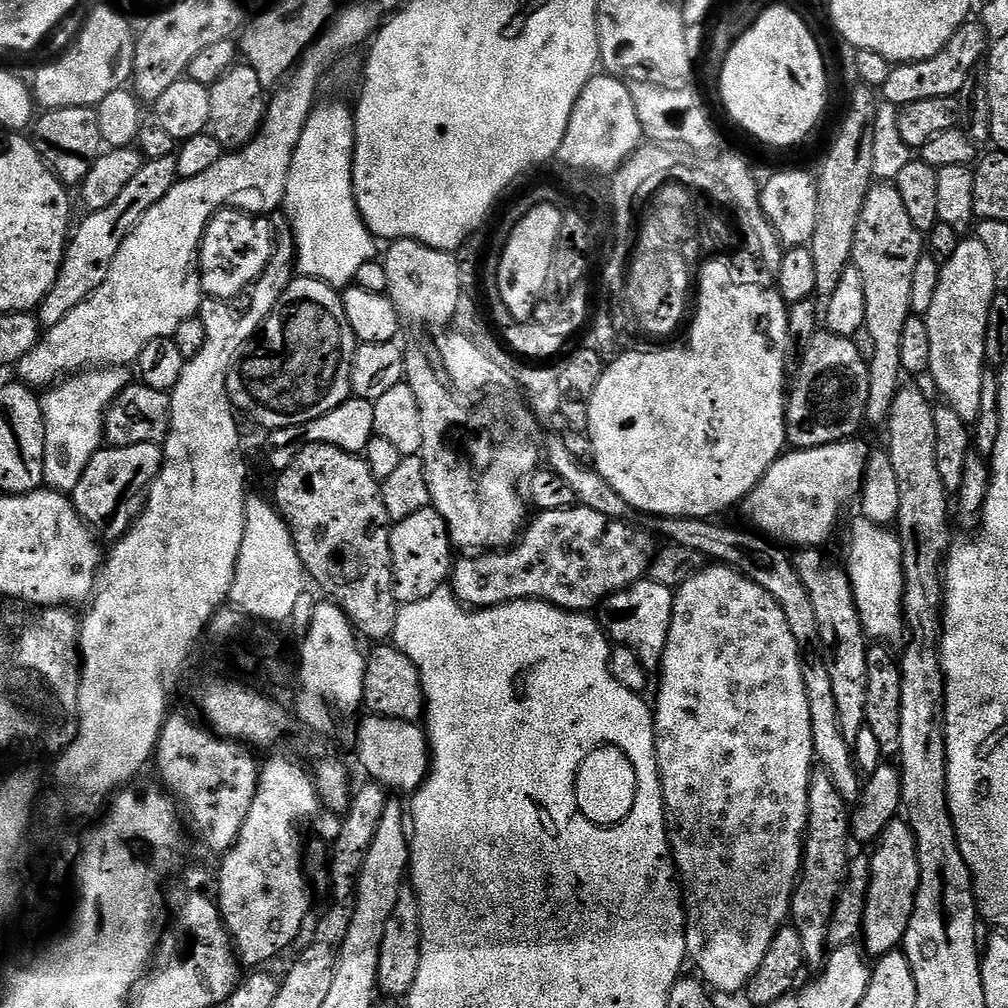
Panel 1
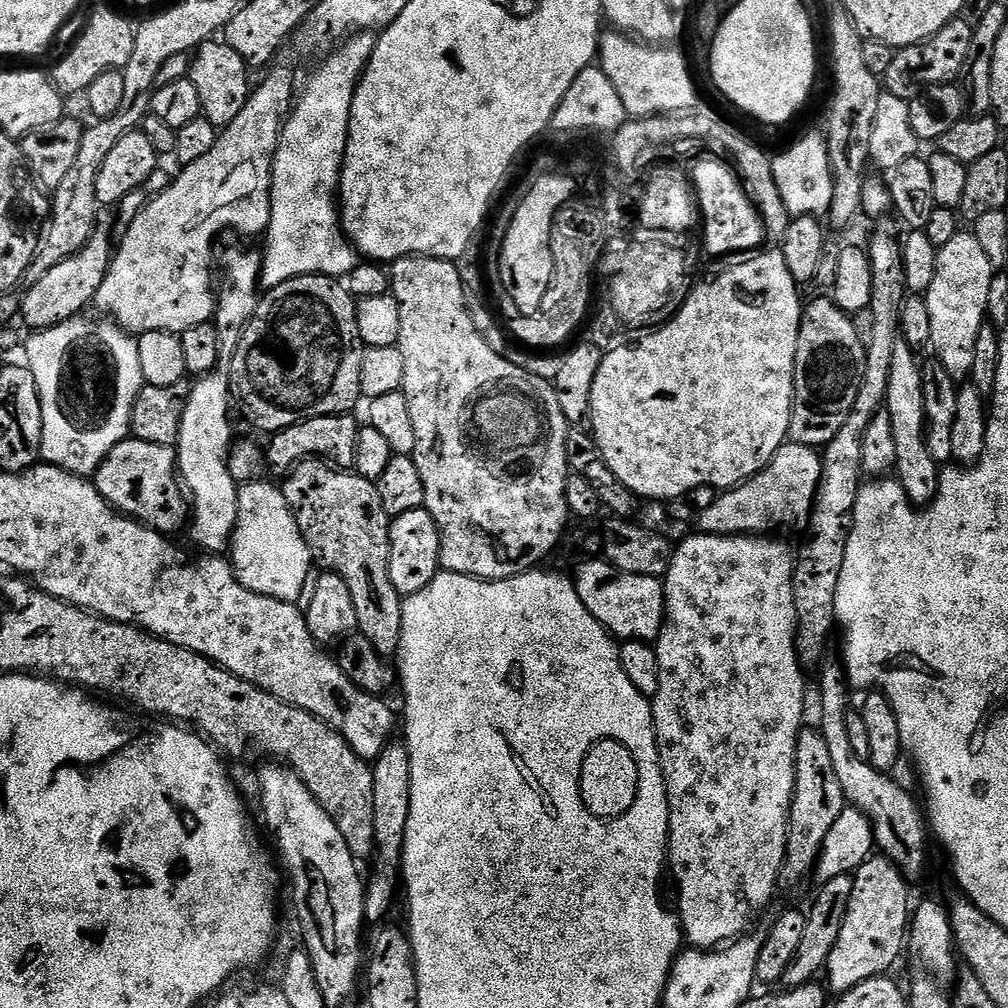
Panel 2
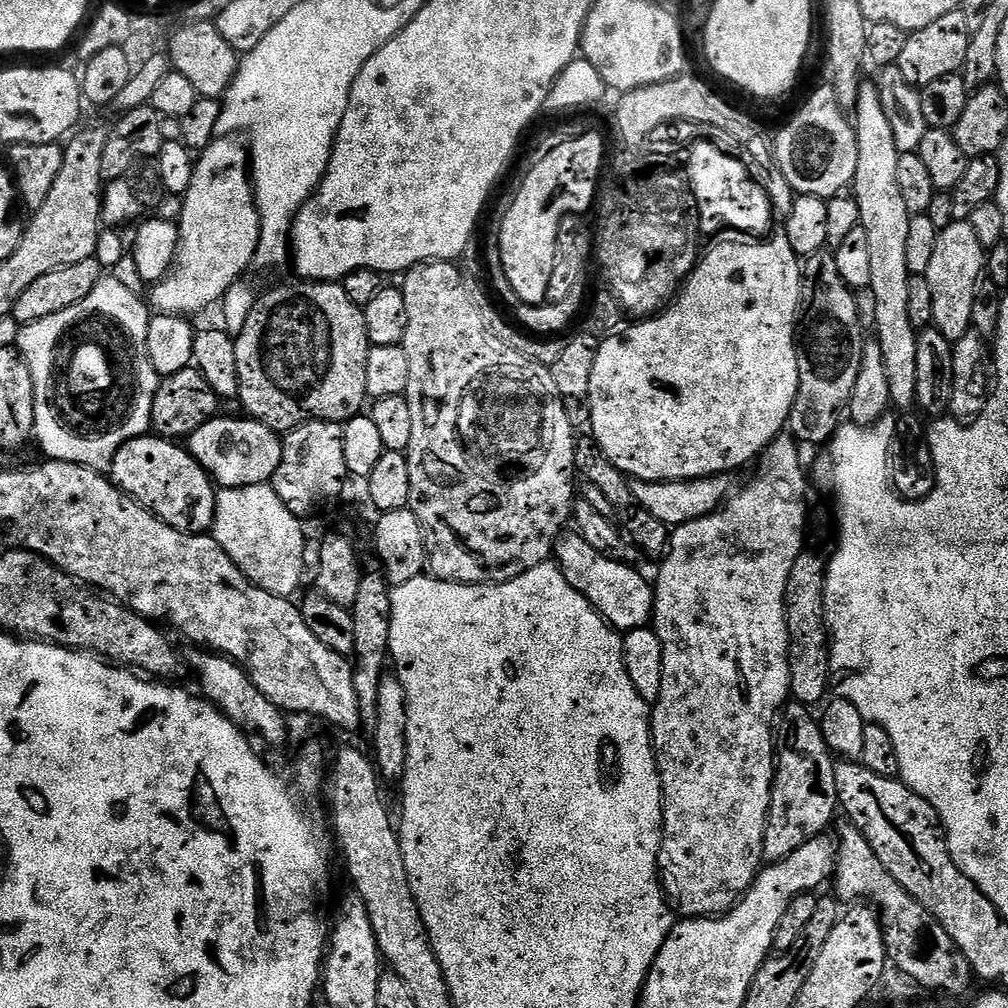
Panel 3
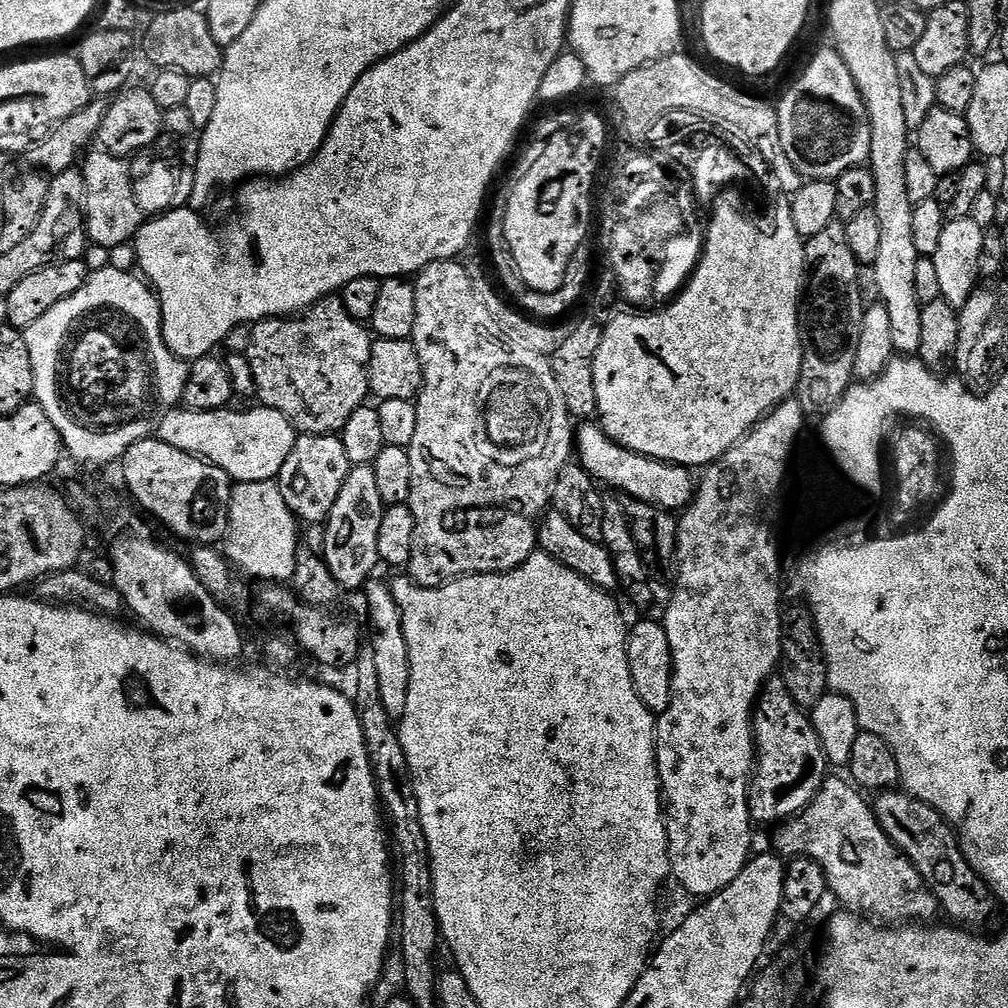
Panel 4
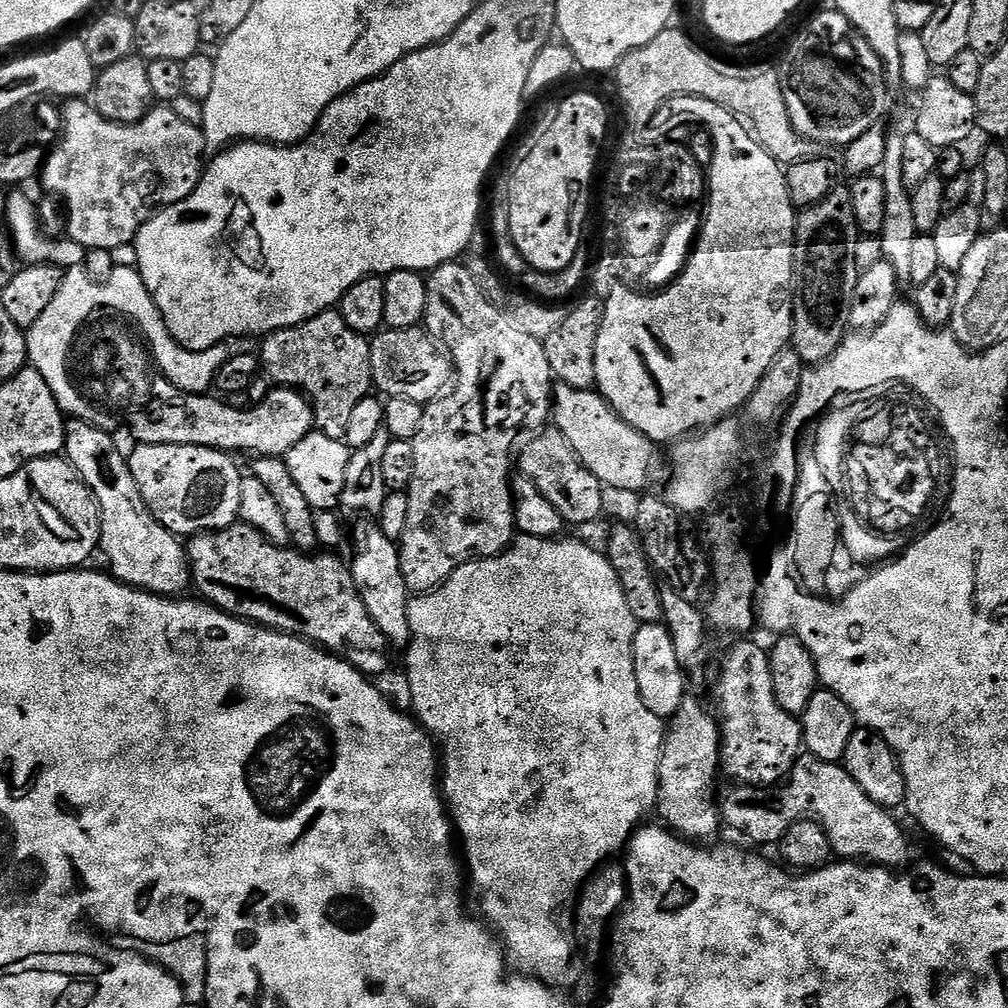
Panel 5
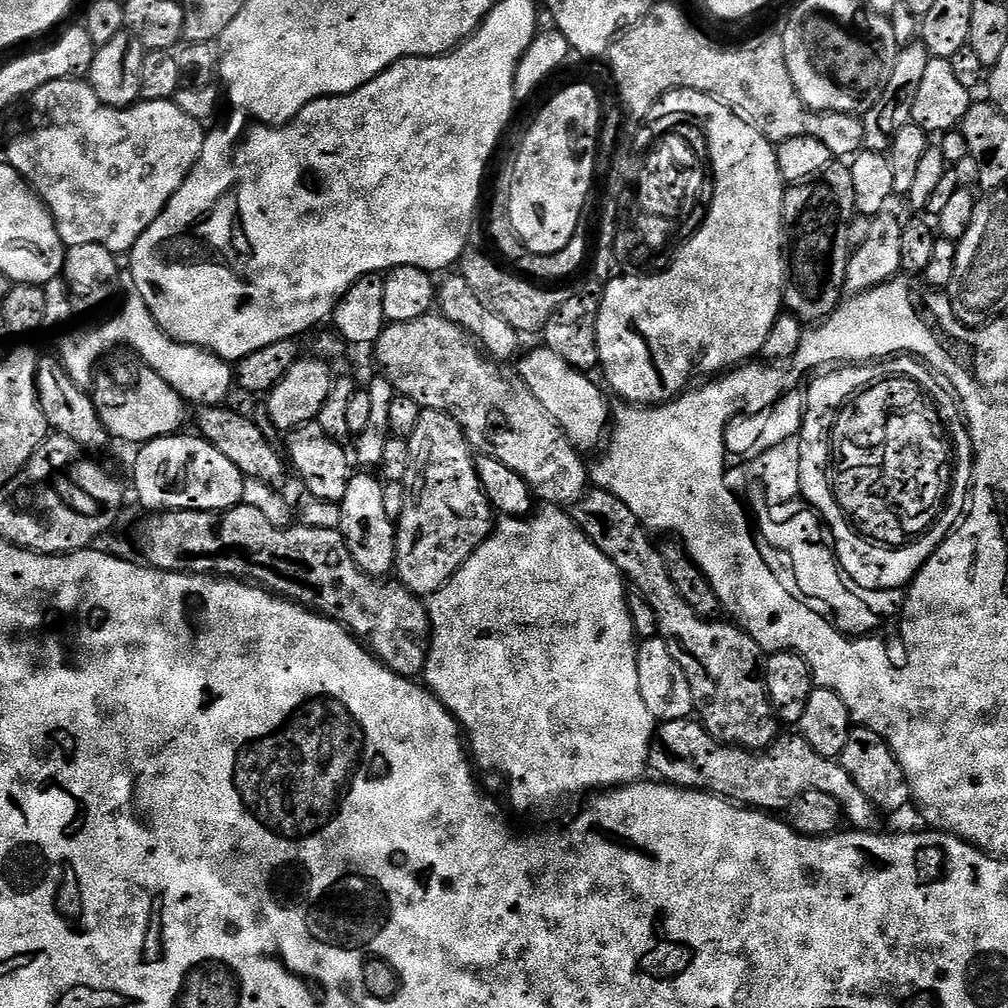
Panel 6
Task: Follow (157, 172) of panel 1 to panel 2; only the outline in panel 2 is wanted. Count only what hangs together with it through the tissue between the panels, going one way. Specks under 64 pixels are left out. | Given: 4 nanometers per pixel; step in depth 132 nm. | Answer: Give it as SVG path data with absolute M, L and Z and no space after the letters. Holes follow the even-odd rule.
M101 214L96 217L96 229L92 231L90 242L86 242L86 246L82 246L78 254L66 258L66 262L58 262L58 266L51 268L43 278L38 278L38 282L27 285L28 293L23 293L20 301L19 319L24 319L28 330L35 333L81 315L85 311L83 308L95 301L98 286L102 286L106 278L113 255L112 220L107 214Z

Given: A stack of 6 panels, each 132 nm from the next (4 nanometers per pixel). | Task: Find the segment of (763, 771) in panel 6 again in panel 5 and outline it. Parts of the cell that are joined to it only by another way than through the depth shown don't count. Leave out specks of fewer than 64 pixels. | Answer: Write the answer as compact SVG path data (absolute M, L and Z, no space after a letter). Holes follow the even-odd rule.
M811 754L801 755L792 767L791 777L775 786L757 786L739 782L723 789L719 797L723 823L741 832L756 844L779 845L780 839L794 826L794 822L809 816L822 825L837 857L853 862L875 864L882 868L900 870L912 856L908 836L900 829L889 809L875 804L850 778L843 763L831 764Z

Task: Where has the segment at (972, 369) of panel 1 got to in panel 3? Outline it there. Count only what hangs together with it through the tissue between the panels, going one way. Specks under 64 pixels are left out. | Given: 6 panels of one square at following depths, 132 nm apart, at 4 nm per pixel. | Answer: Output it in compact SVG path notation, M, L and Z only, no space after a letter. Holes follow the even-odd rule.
M954 222L940 229L930 270L926 273L930 291L934 294L933 325L951 342L961 340L973 331L972 311L976 287L986 272L986 249L978 242L971 222Z

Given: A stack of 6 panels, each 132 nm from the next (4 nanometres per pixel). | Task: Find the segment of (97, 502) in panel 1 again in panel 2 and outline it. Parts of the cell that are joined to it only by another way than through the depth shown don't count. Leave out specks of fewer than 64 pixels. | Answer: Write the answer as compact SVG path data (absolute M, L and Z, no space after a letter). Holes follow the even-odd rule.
M127 438L110 450L94 475L98 494L117 512L131 516L156 532L185 531L190 520L190 500L182 487L176 466L175 447L158 446Z

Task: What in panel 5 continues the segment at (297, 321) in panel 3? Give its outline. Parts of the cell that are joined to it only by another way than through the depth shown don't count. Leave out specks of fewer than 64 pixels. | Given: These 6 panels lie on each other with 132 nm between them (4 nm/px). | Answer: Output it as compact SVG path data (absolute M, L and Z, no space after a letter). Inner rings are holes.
M329 310L302 322L293 328L283 328L263 337L258 355L267 379L281 388L295 388L297 392L307 396L312 405L312 418L315 431L326 434L326 438L338 438L344 441L346 429L352 411L373 391L372 367L370 366L370 350L372 345L369 337L359 336L342 318L338 310Z

